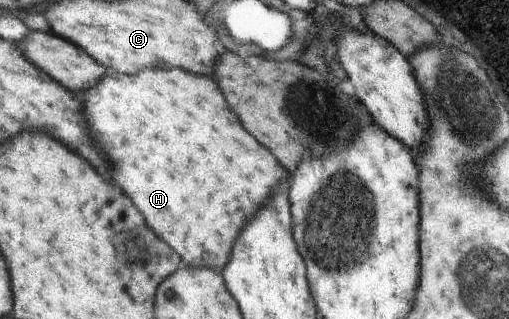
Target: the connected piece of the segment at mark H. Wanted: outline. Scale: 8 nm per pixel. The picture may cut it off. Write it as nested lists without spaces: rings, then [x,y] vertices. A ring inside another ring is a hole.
[[[147,68],[135,75],[122,74],[114,69],[106,69],[103,79],[96,86],[79,95],[82,98],[84,114],[89,121],[89,127],[93,131],[96,144],[101,149],[101,154],[107,153],[107,157],[111,161],[107,173],[123,189],[124,194],[135,203],[135,207],[145,217],[147,227],[179,254],[182,265],[194,268],[211,268],[221,273],[231,259],[232,249],[239,233],[243,231],[244,226],[256,213],[255,209],[259,210],[261,205],[274,193],[274,190],[282,185],[288,171],[279,165],[276,157],[273,157],[263,145],[259,145],[243,129],[243,125],[239,123],[235,113],[231,113],[231,109],[227,109],[227,101],[225,101],[223,93],[219,93],[219,87],[217,87],[215,79],[188,73],[181,68]]]

